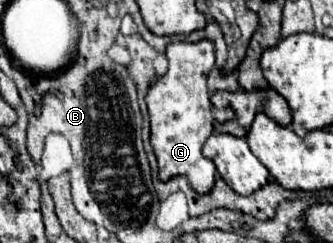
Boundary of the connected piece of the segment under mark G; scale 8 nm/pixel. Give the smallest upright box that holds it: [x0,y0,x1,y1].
[147,40,215,194]

